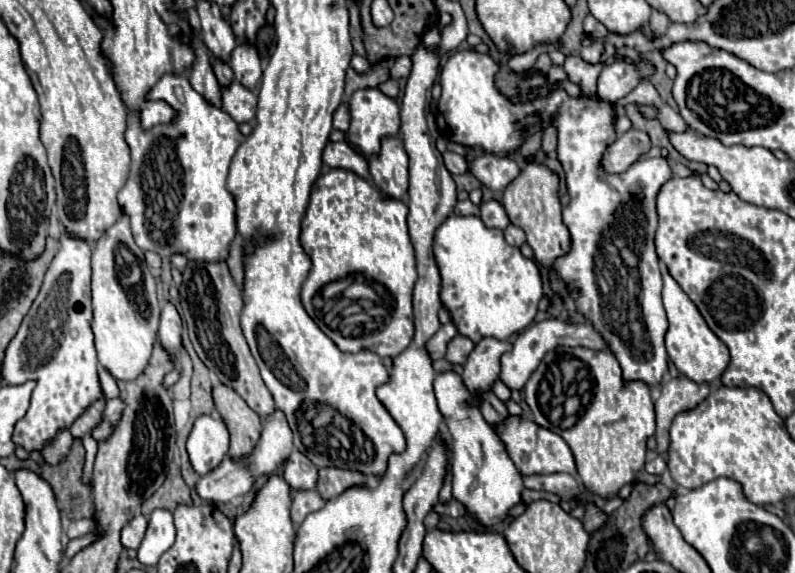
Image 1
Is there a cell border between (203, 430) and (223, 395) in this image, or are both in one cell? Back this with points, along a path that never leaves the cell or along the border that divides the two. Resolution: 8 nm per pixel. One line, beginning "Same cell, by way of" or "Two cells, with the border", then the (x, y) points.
Two cells, with the border (217, 414), (218, 417), (221, 417), (223, 419), (224, 425), (227, 427), (230, 436), (230, 446), (228, 455)

